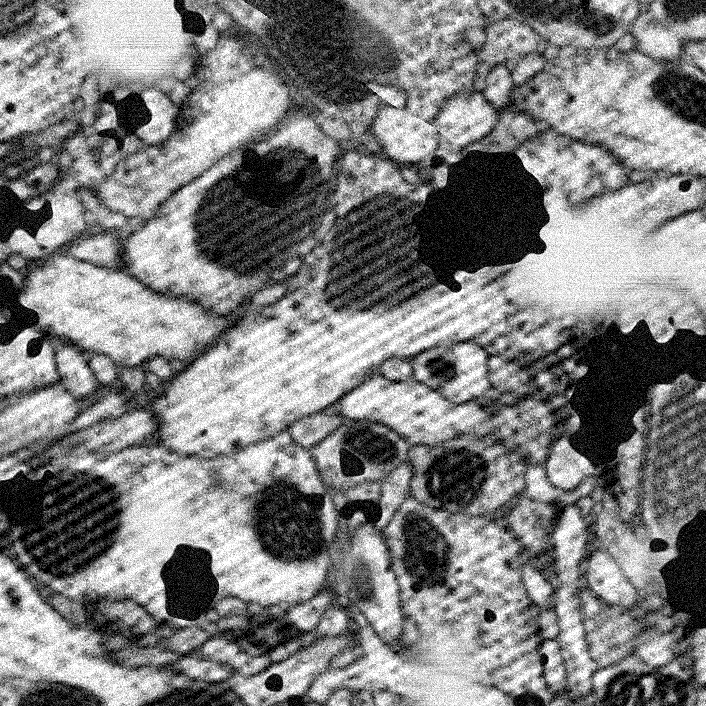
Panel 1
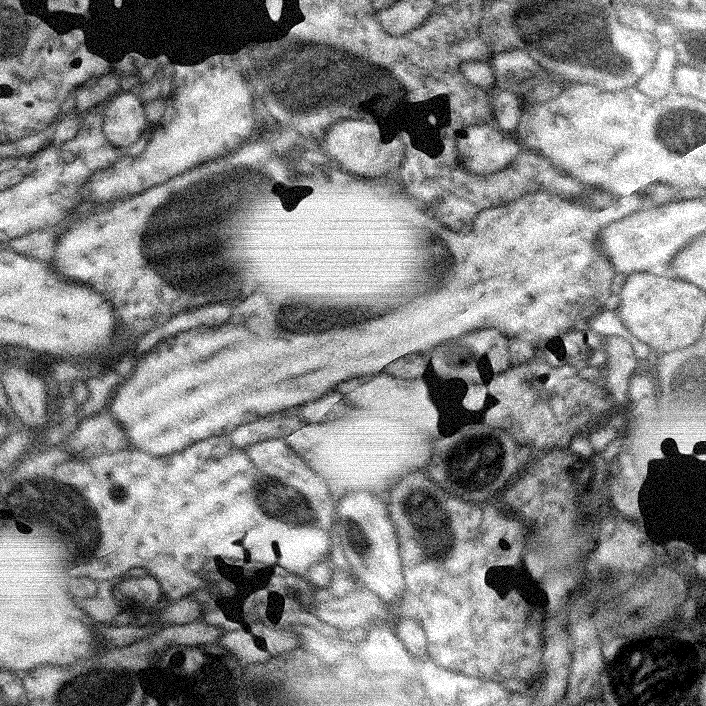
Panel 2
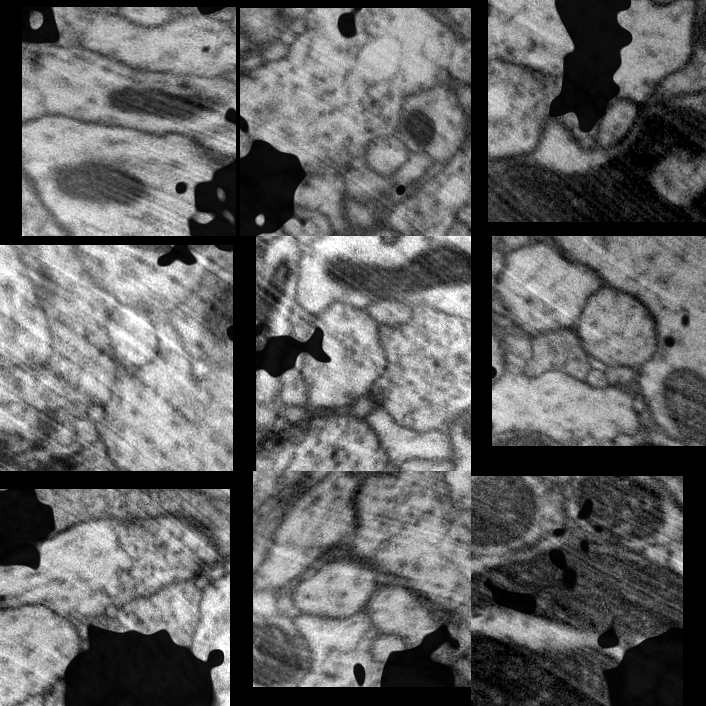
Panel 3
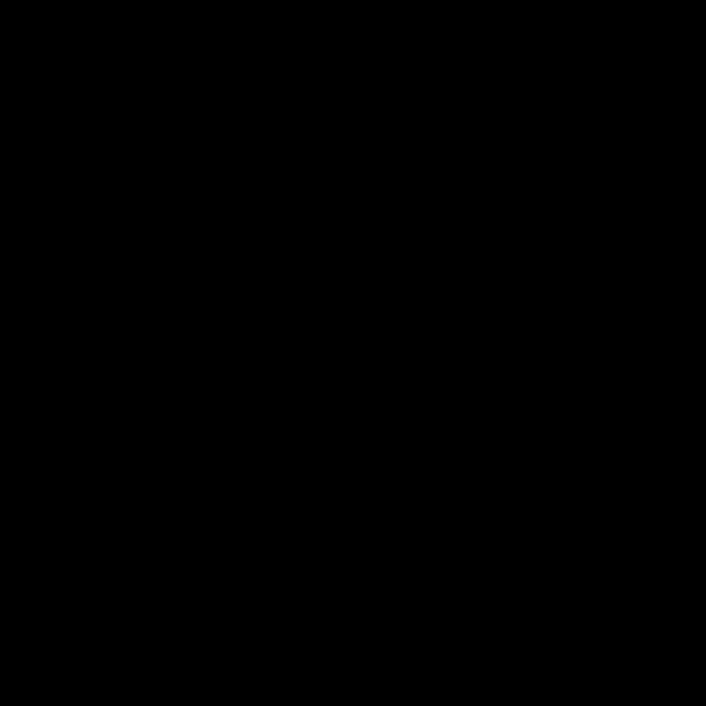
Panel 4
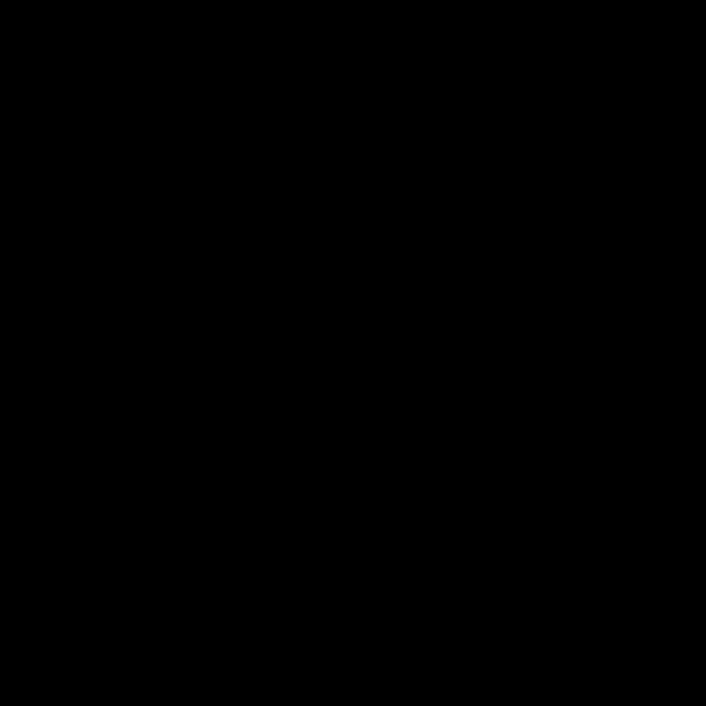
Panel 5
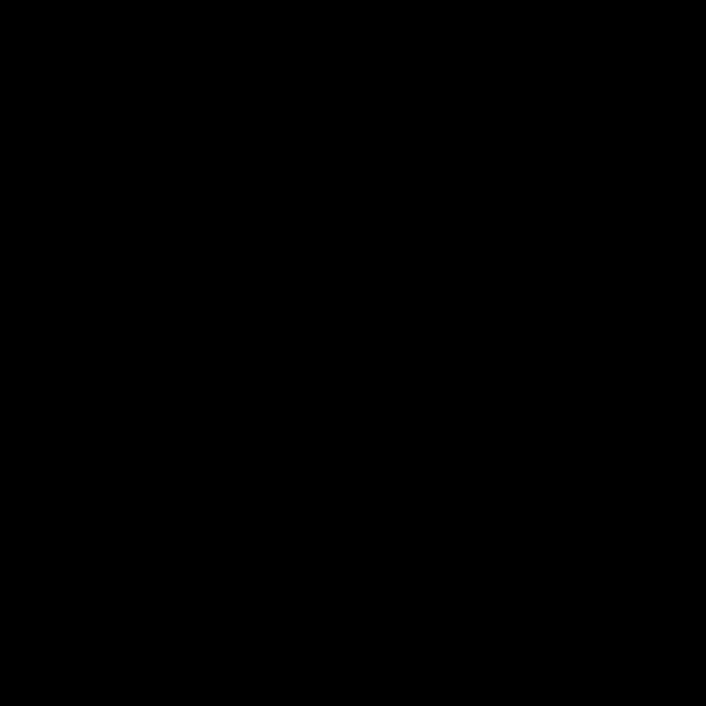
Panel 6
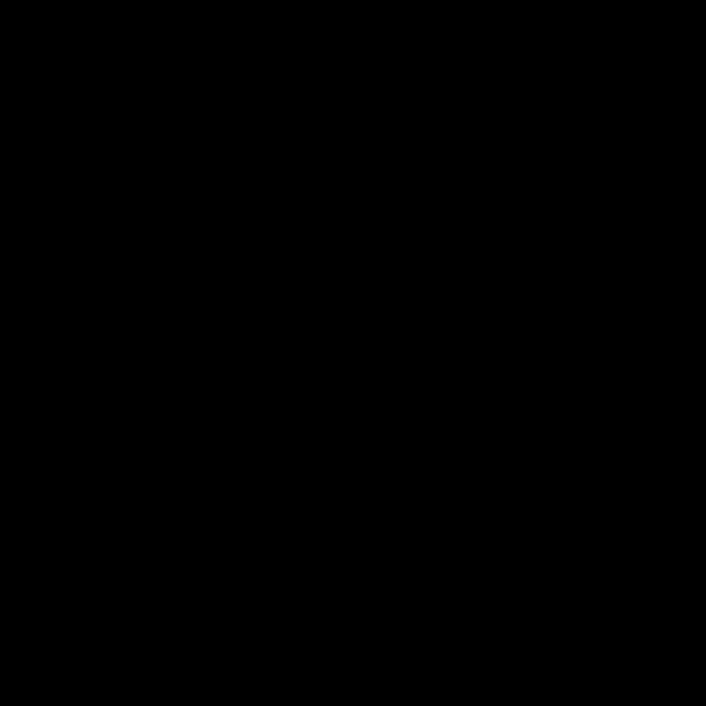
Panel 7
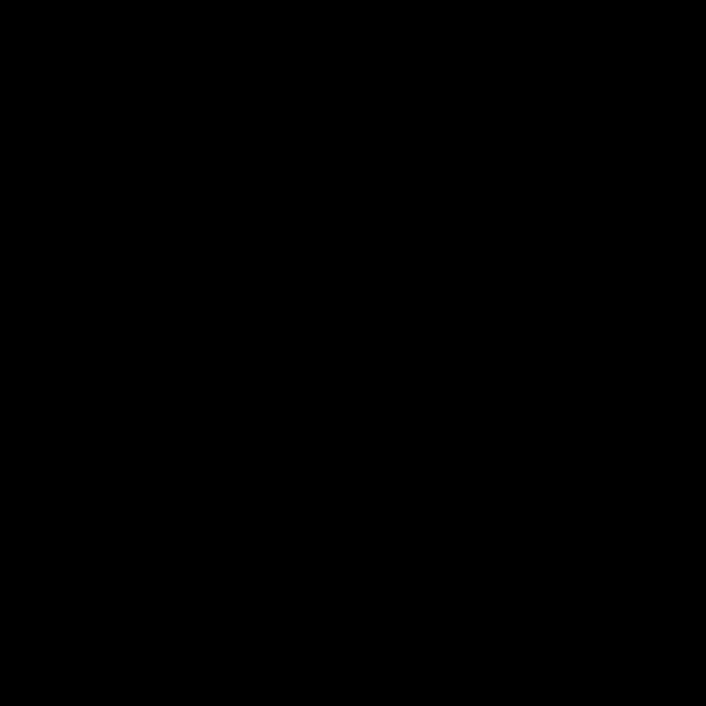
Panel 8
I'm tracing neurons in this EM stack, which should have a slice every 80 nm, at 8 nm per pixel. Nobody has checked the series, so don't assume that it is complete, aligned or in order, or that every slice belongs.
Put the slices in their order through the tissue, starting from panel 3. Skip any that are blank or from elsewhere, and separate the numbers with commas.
3, 2, 1

